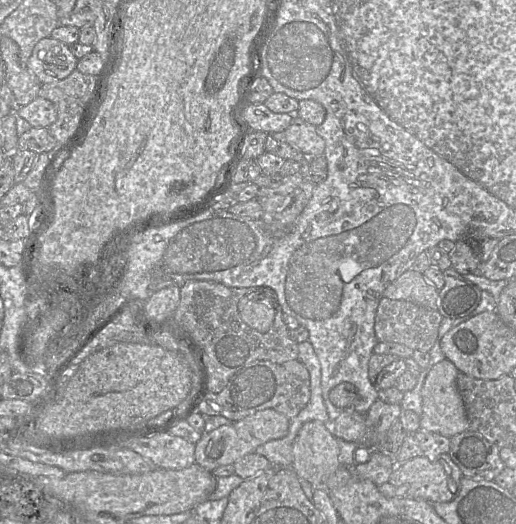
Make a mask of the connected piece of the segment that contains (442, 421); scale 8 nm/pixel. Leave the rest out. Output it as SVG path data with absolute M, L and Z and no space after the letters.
M447 358L430 369L422 389L420 430L438 433L449 438L469 430L469 420L457 386L458 374L459 370L455 364Z

